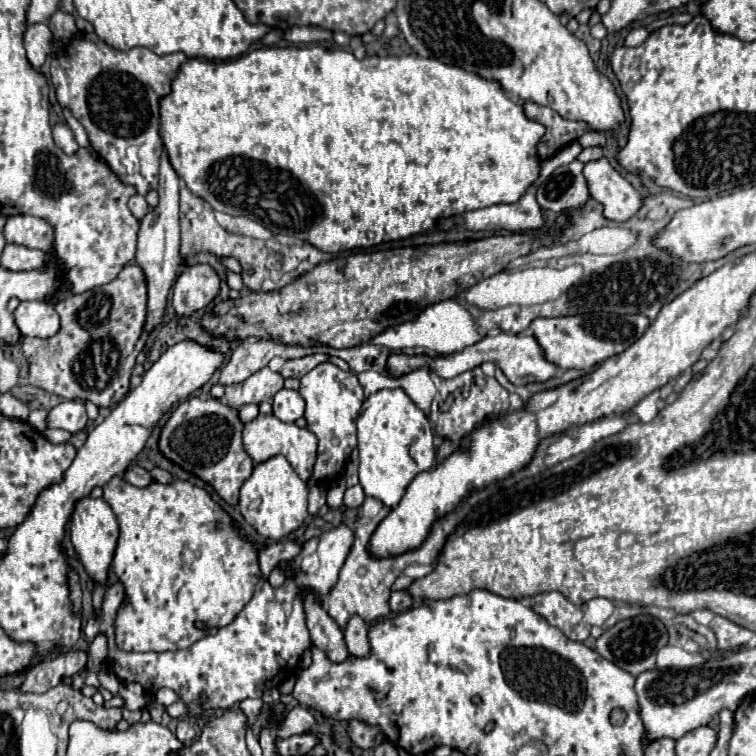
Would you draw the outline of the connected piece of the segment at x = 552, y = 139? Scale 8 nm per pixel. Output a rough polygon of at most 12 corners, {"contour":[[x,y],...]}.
{"contour":[[522,102],[524,114],[546,132],[538,158],[548,160],[578,140],[588,124],[562,118],[552,108]]}

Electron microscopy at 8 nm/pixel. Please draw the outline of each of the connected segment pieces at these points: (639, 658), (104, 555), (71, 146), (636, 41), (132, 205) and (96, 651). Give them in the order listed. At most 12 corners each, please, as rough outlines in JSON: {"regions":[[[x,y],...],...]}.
{"regions":[[[638,614],[596,640],[602,658],[632,676],[652,670],[666,626]],[[86,496],[70,522],[84,570],[106,584],[118,522],[102,498]],[[66,124],[54,126],[54,142],[66,154],[76,154],[78,146]],[[634,28],[626,36],[626,46],[640,46],[648,30]],[[144,196],[128,200],[130,212],[140,220],[150,208]],[[98,634],[88,650],[88,668],[100,670],[108,656],[108,640]]]}

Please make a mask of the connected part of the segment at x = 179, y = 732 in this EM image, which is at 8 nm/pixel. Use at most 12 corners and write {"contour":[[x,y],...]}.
{"contour":[[180,720],[176,738],[182,744],[190,744],[196,732],[188,720]]}

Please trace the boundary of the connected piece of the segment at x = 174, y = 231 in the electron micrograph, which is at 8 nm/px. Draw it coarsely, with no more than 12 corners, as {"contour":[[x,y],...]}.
{"contour":[[160,160],[160,202],[138,230],[148,282],[144,330],[164,318],[180,254],[178,174]]}

